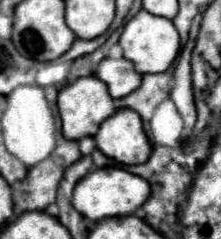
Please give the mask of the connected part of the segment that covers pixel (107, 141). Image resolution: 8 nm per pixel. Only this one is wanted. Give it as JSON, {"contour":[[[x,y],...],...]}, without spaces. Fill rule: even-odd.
{"contour":[[[119,109],[105,119],[95,135],[97,149],[117,163],[145,163],[151,155],[151,143],[143,131],[141,117],[131,109]]]}

